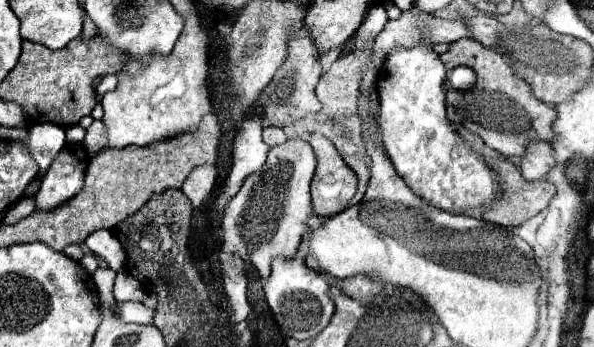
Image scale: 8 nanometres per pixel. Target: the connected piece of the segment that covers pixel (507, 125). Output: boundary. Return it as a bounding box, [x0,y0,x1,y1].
[440,39,556,159]

